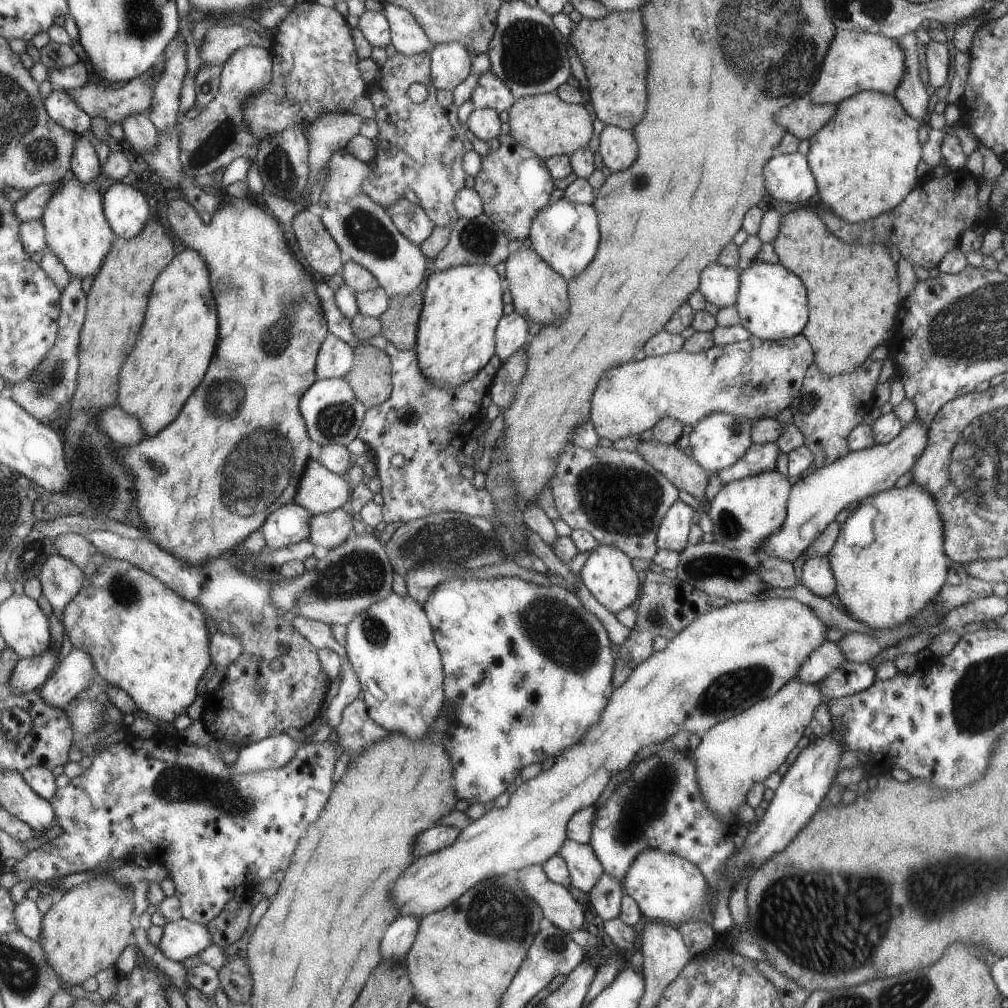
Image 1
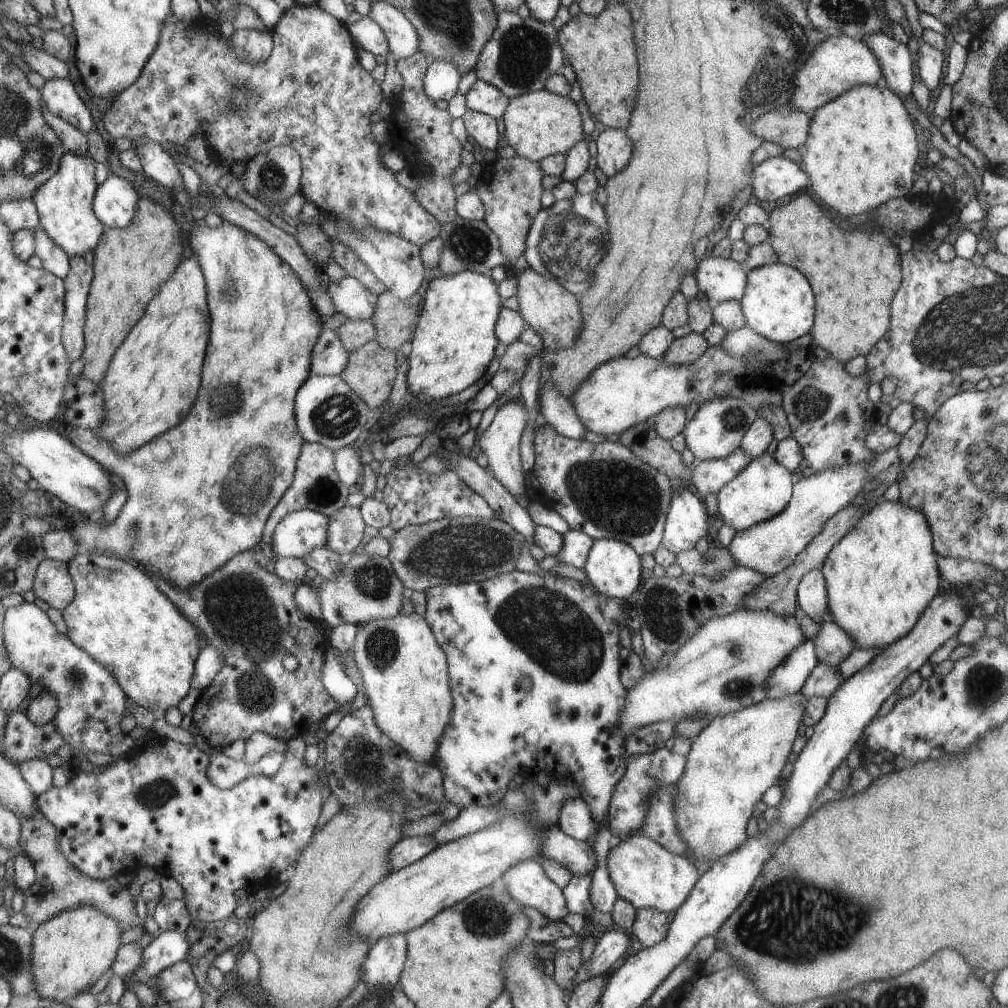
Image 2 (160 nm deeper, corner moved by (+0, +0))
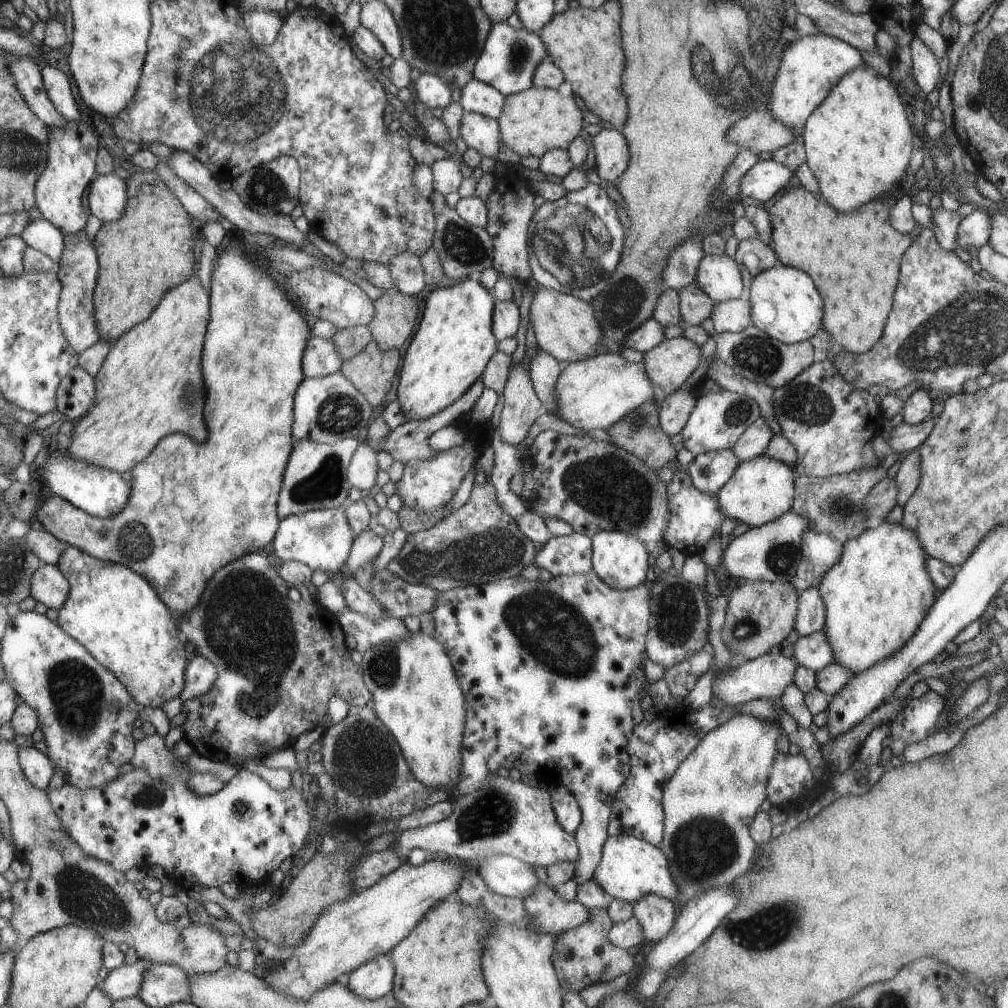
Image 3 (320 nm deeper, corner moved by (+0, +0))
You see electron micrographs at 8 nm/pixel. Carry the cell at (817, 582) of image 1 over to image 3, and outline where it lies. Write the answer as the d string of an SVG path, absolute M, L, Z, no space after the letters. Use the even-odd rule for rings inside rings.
M812 586L799 592L799 600L796 602L796 625L794 626L798 636L821 631L824 623L824 604L818 588Z

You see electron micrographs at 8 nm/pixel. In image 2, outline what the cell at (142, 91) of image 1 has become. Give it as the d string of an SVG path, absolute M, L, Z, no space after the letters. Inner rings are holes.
M294 3L271 30L272 49L267 60L254 63L240 61L230 43L231 38L208 31L205 17L184 23L173 13L166 20L160 45L147 61L142 75L105 110L104 128L115 139L125 137L135 141L147 136L156 143L179 147L199 128L211 162L227 166L229 170L236 163L245 163L267 153L273 144L287 144L300 155L300 165L304 169L300 174L298 198L314 204L319 214L325 211L347 219L353 231L361 231L363 224L371 225L418 247L438 236L439 222L417 204L414 194L397 184L393 172L379 160L379 146L371 140L367 112L375 112L375 102L383 98L382 90L359 66L352 35L347 34L341 21L316 4Z

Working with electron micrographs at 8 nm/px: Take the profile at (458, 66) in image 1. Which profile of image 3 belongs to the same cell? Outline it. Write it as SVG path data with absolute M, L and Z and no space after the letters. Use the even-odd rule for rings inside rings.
M420 73L413 86L416 98L429 109L445 108L451 103L451 91L438 76Z

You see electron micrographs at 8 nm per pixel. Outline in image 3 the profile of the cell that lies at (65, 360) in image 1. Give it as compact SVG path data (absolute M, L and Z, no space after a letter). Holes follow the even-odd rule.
M85 230L64 235L66 242L57 276L63 288L60 294L59 316L65 336L72 347L82 353L101 339L100 326L96 317L96 286L100 278L100 260L94 240L89 240Z

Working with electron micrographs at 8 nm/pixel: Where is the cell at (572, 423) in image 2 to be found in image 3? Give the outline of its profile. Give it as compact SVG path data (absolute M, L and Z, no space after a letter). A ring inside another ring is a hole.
M538 349L530 358L528 375L533 390L540 400L545 412L556 414L556 396L554 386L563 365L545 351Z

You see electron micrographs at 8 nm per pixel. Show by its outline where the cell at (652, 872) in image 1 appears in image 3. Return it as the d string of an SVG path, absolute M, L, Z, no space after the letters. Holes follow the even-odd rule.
M611 835L605 839L601 852L591 879L612 899L634 903L646 894L656 894L675 902L677 884L669 874L668 859L659 846L653 846L645 842L645 839L638 839L633 835Z

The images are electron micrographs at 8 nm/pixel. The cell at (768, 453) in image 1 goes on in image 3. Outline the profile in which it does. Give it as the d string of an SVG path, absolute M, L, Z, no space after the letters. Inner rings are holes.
M721 449L694 455L685 469L697 490L715 495L732 476L740 461L731 449Z

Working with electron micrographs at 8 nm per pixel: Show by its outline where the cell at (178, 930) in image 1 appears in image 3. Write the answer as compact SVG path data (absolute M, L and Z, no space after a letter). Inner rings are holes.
M139 958L134 964L121 965L112 970L97 986L114 1001L127 997L137 997L143 986L146 970L153 963L147 959Z

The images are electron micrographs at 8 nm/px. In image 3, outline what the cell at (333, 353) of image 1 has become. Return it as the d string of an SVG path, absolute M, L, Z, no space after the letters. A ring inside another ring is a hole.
M309 337L304 349L302 370L305 377L324 377L339 371L343 364L337 354L336 345L331 339Z

